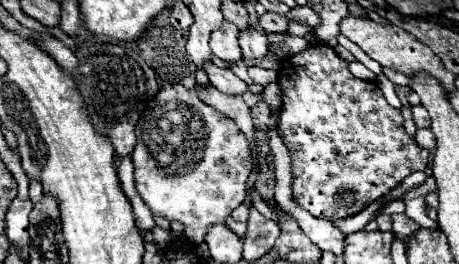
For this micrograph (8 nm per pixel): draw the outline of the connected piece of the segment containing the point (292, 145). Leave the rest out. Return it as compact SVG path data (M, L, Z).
M309 44L303 52L287 58L281 62L279 68L279 86L283 92L283 104L281 104L281 118L279 118L279 134L285 142L285 146L291 152L291 160L293 160L293 196L297 198L297 202L311 212L315 218L325 218L325 220L335 220L335 218L345 218L345 216L353 216L361 210L365 210L371 202L379 200L381 196L385 196L393 186L397 186L405 176L409 176L415 170L425 170L427 168L427 160L429 160L429 152L423 150L421 146L417 146L417 142L413 138L409 138L405 134L403 128L403 116L399 110L391 108L381 92L381 88L377 86L377 82L369 82L369 80L361 80L355 78L349 68L347 62L327 44Z

